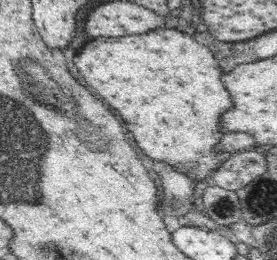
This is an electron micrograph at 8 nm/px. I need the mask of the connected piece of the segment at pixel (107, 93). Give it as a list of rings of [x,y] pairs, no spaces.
[[[158,26],[144,35],[96,37],[88,40],[72,58],[81,82],[102,101],[118,112],[124,126],[132,132],[139,148],[154,162],[167,162],[173,168],[206,183],[212,172],[233,153],[216,153],[214,146],[222,138],[218,118],[230,108],[230,94],[220,82],[220,66],[214,53],[184,31]]]

